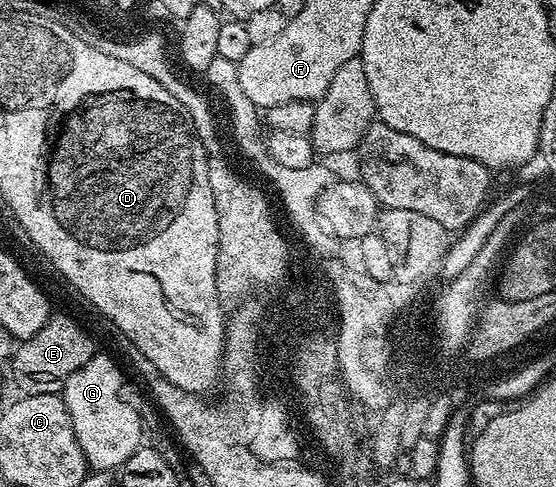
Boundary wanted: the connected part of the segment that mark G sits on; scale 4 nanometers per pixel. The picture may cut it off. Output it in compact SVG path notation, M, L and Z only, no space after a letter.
M97 354L81 370L77 370L61 385L63 401L71 414L71 425L77 442L85 454L88 465L95 470L119 470L134 452L138 451L143 440L143 416L127 393L127 380L119 369L119 364L111 356Z

